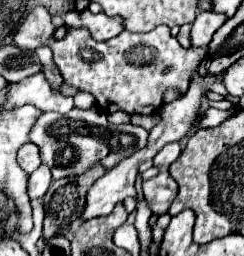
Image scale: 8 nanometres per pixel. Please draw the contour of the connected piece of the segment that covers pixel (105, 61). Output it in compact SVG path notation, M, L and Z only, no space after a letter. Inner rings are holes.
M156 27L148 33L130 33L130 31L122 31L120 35L116 35L114 39L108 39L108 41L94 41L88 31L84 29L68 29L66 37L62 41L54 41L50 43L50 49L54 53L54 61L56 65L60 67L62 75L64 75L64 81L80 91L86 91L86 93L92 93L94 99L96 99L96 105L102 109L114 109L120 107L122 111L128 111L130 115L132 113L140 113L140 115L152 115L156 113L162 103L164 103L164 93L168 87L174 87L180 95L184 95L188 83L190 83L190 77L198 71L200 63L208 57L208 49L198 49L198 47L188 47L184 49L176 37L170 35L170 27Z

